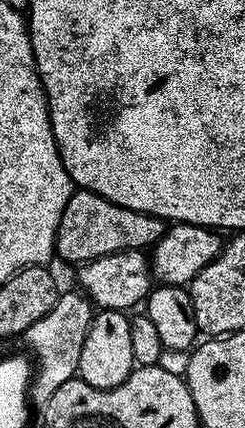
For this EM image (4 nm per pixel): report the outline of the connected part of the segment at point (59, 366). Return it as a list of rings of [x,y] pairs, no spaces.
[[[82,291],[75,293],[60,292],[57,303],[48,313],[41,315],[33,327],[29,327],[21,335],[21,341],[31,348],[30,356],[37,372],[30,386],[30,400],[37,403],[36,406],[46,405],[49,399],[53,399],[55,392],[64,383],[76,380],[81,363],[81,347],[85,347],[85,335],[89,335],[89,327],[93,316],[91,298]]]

